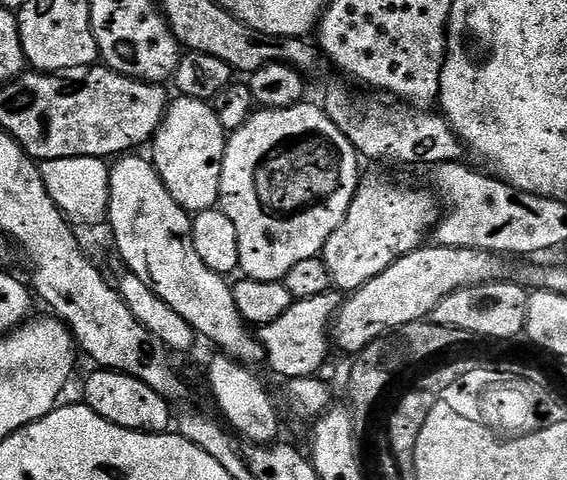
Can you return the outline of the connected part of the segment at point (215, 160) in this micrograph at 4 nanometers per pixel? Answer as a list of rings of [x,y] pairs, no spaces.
[[[183,96],[170,100],[165,118],[151,142],[151,160],[171,199],[183,206],[186,213],[196,215],[218,204],[226,140],[227,130],[219,123],[210,102]]]

